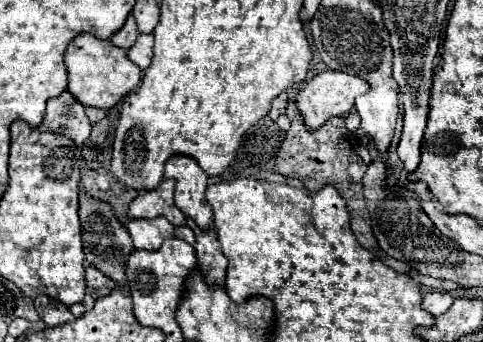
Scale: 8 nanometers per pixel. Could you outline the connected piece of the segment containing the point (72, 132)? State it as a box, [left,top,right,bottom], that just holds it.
[42,92,90,144]

